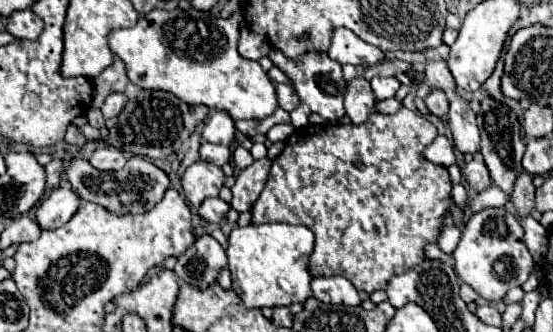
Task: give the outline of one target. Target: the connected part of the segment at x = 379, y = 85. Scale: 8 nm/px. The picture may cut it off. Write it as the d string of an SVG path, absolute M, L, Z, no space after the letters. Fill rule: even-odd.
M373 78L371 80L371 90L373 90L373 94L375 94L377 100L393 98L399 86L401 84L399 84L397 78Z

